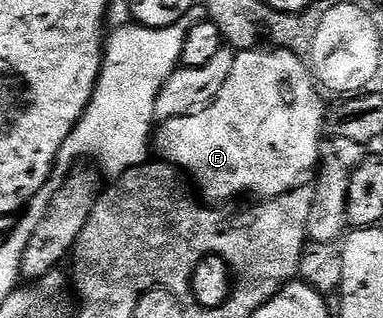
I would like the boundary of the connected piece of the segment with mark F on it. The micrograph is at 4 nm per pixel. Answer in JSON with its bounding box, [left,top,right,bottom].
[153,48,325,204]

